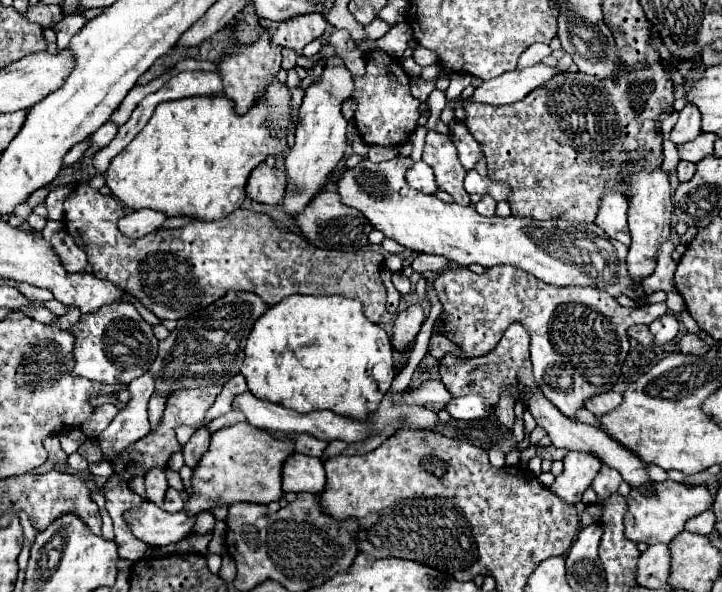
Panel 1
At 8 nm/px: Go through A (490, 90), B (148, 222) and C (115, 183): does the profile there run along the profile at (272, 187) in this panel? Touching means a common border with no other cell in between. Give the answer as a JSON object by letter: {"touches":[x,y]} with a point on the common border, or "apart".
{"A":"apart","B":"apart","C":{"touches":[248,177]}}

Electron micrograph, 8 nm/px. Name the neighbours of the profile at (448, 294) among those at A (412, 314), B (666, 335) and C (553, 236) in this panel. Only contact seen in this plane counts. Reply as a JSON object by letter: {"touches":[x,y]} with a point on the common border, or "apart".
{"A":"apart","B":{"touches":[663,315]},"C":{"touches":[549,283]}}

